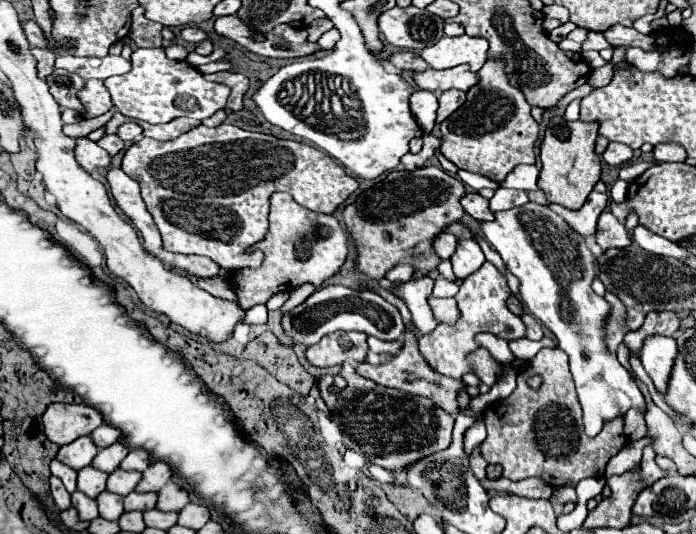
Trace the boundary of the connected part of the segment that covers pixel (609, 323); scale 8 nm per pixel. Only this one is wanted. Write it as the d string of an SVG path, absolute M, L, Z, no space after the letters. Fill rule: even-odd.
M606 293L604 299L606 299L606 301L610 303L610 307L612 307L612 309L610 309L610 315L608 315L608 319L606 319L606 325L604 325L604 343L606 343L606 349L608 349L610 353L616 353L618 345L622 343L624 333L628 331L628 327L624 327L624 323L622 323L624 305L618 303L612 293Z

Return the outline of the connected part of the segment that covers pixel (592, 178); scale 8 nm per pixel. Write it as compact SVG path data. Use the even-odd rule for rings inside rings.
M560 115L552 117L544 139L540 147L540 177L538 187L544 191L548 203L558 203L566 209L578 209L584 205L588 193L600 179L600 157L594 155L594 141L598 137L598 125L596 123L582 123L572 121L566 123Z

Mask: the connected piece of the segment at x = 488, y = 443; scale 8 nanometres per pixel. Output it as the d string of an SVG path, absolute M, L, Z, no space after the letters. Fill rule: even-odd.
M558 347L554 349L540 349L532 361L526 363L526 367L518 373L516 379L516 389L508 399L502 401L500 405L502 413L486 425L486 439L480 443L480 455L492 463L502 467L502 477L510 481L520 481L526 477L540 477L544 479L550 487L562 487L568 481L578 483L584 477L604 477L606 463L610 457L614 457L626 443L624 435L624 417L618 415L618 419L612 419L610 423L604 423L602 431L596 437L586 437L582 431L582 407L578 403L578 395L574 389L574 381L568 369L568 355L560 351ZM530 375L542 377L542 387L532 389L528 385Z

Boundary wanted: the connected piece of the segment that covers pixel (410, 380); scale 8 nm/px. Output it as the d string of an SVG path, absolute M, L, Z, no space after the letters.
M379 287L377 292L389 303L396 305L404 323L406 323L406 333L404 333L404 347L400 349L400 353L390 359L388 363L382 363L382 365L370 365L370 363L358 363L356 365L356 373L362 375L362 377L368 377L372 379L374 383L378 385L384 385L384 387L394 387L394 389L400 389L400 391L406 391L410 395L420 395L420 397L428 397L434 401L436 407L442 407L446 413L454 415L456 409L458 409L458 403L456 403L456 391L458 389L464 389L466 385L458 379L448 379L448 377L442 377L442 375L434 375L434 371L430 371L430 365L426 363L426 359L422 359L420 351L418 351L418 339L414 335L414 327L412 327L412 321L410 321L410 311L406 309L406 305L400 301L395 295L387 291L386 289Z

